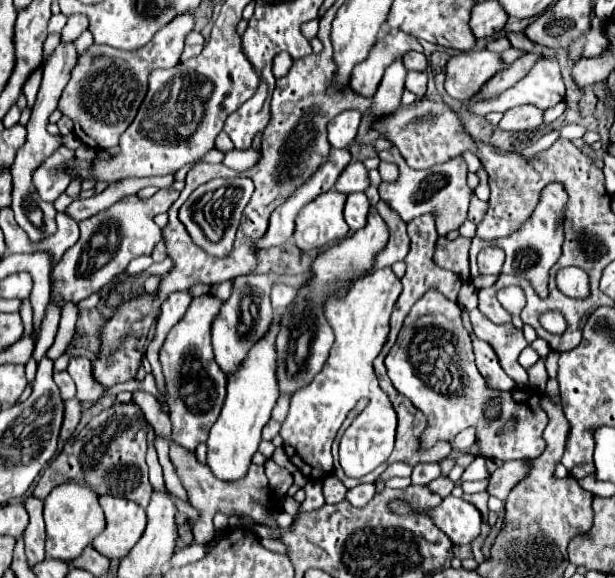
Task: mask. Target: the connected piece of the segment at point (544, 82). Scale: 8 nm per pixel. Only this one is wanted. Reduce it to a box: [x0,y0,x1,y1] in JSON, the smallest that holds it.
[468,58,566,116]

